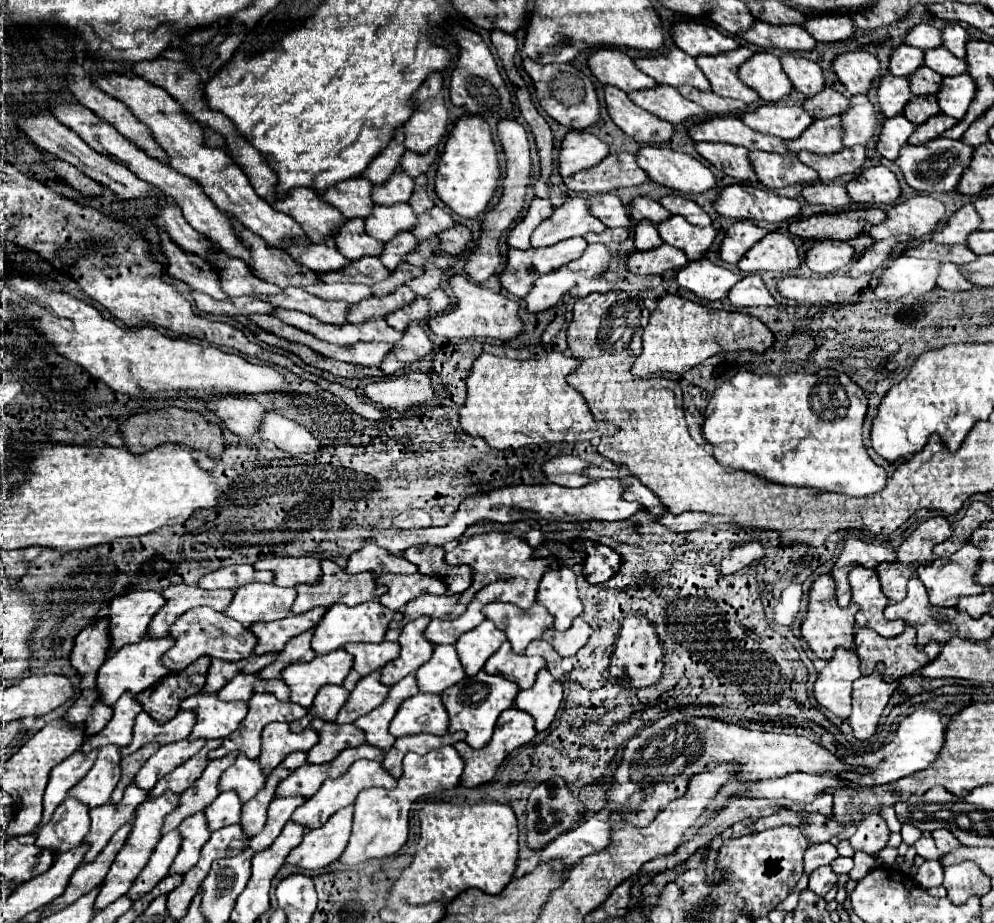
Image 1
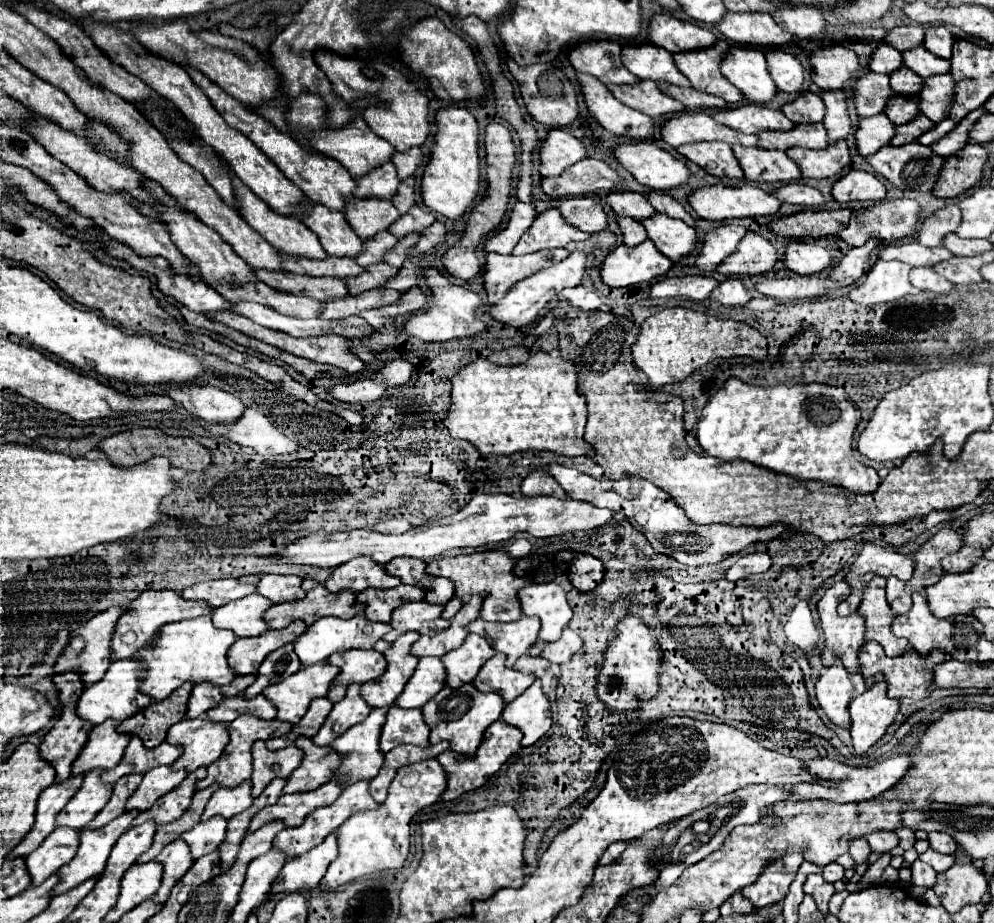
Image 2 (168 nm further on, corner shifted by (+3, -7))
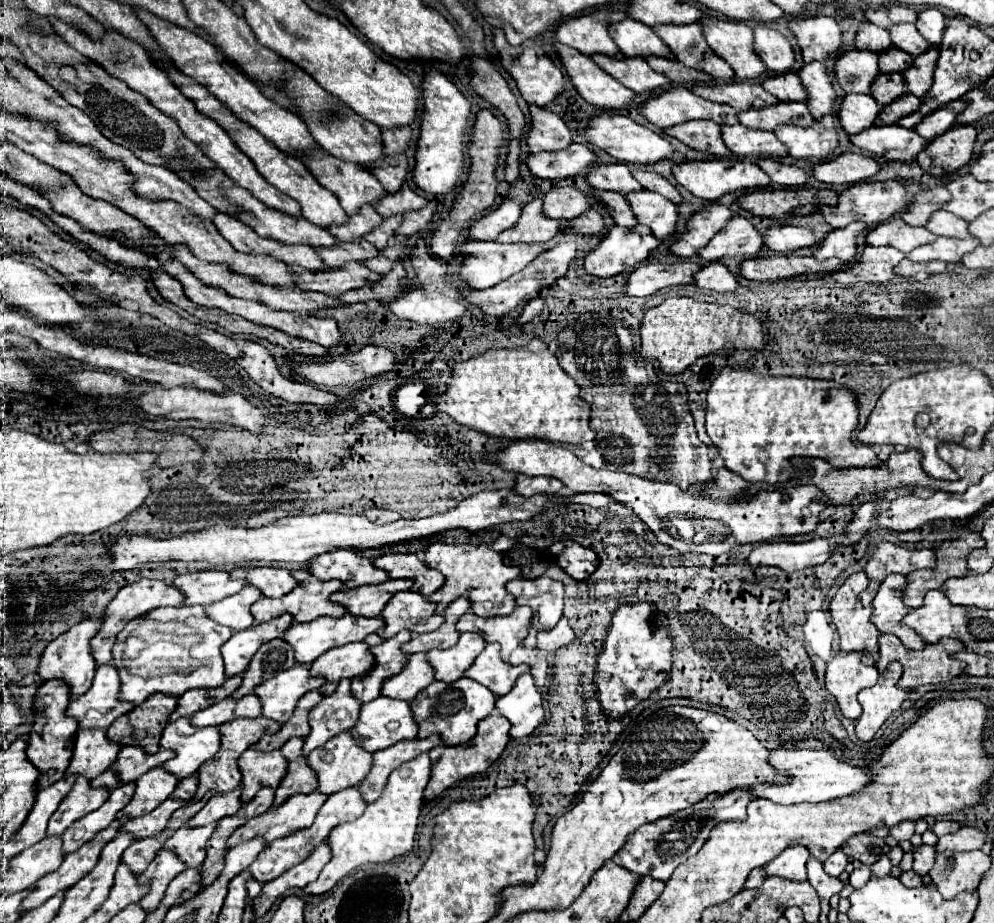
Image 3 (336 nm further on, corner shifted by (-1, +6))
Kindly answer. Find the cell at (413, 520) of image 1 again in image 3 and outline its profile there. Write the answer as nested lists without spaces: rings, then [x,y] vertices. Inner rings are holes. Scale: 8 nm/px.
[[[369,509],[369,511],[365,511],[365,515],[367,515],[369,521],[373,521],[373,523],[377,523],[377,525],[393,523],[393,521],[399,519],[399,513],[387,511],[387,509]]]

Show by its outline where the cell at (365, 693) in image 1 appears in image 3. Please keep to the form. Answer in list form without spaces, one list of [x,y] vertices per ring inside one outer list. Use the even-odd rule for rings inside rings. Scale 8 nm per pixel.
[[[343,679],[339,681],[337,689],[333,695],[325,697],[315,705],[309,713],[309,725],[311,733],[305,737],[303,743],[303,755],[307,757],[315,747],[325,745],[331,737],[351,729],[359,717],[361,703],[351,697],[349,689],[351,681]]]

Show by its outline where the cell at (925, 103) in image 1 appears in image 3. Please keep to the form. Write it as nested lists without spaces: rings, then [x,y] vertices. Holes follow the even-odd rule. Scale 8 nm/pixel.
[[[879,73],[871,85],[871,97],[879,105],[887,105],[895,97],[901,97],[905,93],[903,75],[901,73]]]

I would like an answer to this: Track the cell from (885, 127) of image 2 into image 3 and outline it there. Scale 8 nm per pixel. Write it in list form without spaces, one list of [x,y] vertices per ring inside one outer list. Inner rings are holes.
[[[845,93],[843,101],[839,105],[839,123],[849,135],[861,133],[863,129],[867,129],[875,123],[879,109],[881,109],[881,105],[875,103],[875,99],[871,95]]]

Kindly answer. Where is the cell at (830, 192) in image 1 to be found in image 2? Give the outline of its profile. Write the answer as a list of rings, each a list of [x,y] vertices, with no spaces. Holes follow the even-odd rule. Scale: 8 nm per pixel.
[[[785,184],[781,186],[777,192],[773,192],[773,196],[781,202],[789,202],[789,204],[797,204],[801,208],[807,210],[821,210],[825,208],[825,198],[817,188],[811,188],[807,184]]]

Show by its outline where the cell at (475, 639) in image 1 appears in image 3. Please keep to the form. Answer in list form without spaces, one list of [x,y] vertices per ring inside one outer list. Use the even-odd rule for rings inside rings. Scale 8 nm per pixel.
[[[461,633],[459,643],[451,649],[431,649],[427,653],[427,663],[435,671],[435,679],[443,683],[453,683],[463,677],[465,669],[475,661],[475,657],[485,649],[483,637],[479,633]]]

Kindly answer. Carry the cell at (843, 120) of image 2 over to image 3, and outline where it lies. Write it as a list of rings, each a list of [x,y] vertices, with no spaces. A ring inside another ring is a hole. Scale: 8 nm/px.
[[[813,61],[813,63],[805,63],[799,71],[797,71],[805,91],[807,91],[807,97],[805,97],[805,103],[811,111],[811,115],[815,119],[821,119],[823,115],[831,113],[833,111],[833,105],[835,105],[835,89],[833,89],[833,83],[825,71],[825,65],[819,63],[819,61]]]

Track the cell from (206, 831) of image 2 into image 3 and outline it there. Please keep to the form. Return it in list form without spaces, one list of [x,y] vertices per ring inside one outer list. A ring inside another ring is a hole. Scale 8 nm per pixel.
[[[205,825],[201,829],[181,827],[165,841],[163,849],[173,851],[185,863],[187,869],[201,867],[205,861],[205,843],[213,831],[215,825]]]

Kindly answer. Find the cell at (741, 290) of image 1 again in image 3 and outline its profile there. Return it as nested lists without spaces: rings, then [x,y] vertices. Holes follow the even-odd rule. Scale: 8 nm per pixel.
[[[709,263],[695,273],[695,285],[701,289],[725,293],[737,289],[737,279],[729,273],[729,269],[723,263]]]

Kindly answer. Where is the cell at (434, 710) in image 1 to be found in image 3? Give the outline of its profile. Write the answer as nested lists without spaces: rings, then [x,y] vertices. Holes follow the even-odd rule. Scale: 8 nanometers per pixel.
[[[377,697],[361,707],[359,719],[351,735],[361,749],[375,753],[387,749],[399,741],[415,739],[417,725],[411,717],[409,703],[389,697]]]

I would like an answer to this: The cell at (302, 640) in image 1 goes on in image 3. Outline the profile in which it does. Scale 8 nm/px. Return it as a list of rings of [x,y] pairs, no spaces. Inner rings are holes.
[[[273,639],[259,647],[259,651],[253,655],[249,667],[243,673],[243,681],[239,689],[233,693],[235,699],[245,697],[247,693],[253,693],[257,685],[267,681],[269,677],[275,677],[277,673],[291,669],[295,665],[295,653],[291,645],[287,645],[283,639]]]

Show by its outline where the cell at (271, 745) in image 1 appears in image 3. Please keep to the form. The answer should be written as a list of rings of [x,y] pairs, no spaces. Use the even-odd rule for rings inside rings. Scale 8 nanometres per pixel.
[[[253,747],[247,749],[239,757],[239,769],[243,775],[241,781],[241,803],[247,803],[255,797],[255,793],[261,787],[271,787],[279,785],[279,777],[283,777],[283,757],[279,757],[279,751],[271,753],[259,753]]]

